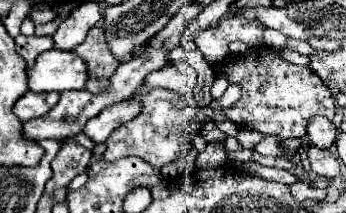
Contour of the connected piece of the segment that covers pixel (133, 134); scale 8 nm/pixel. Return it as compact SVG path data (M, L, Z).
M152 89L142 97L142 103L142 113L136 119L114 129L112 135L106 139L104 161L116 161L120 157L134 155L148 161L152 167L162 169L166 163L176 161L190 151L190 139L200 133L200 125L192 121L198 113L198 107L192 101L188 103L176 93L164 89Z

